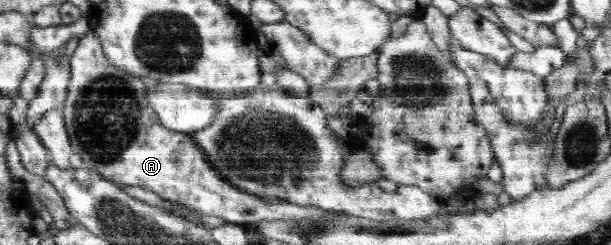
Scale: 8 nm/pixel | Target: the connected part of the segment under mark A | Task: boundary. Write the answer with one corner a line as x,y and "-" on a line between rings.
94,31
80,38
69,66
63,118
73,151
90,171
96,171
117,185
139,185
162,199
243,226
256,221
311,219
316,223
328,223
332,219
332,212
314,206
284,201
270,205
222,181
216,169
210,169
206,154
195,144
192,133
170,131
158,121
158,116
148,106
148,86
137,75
108,61

